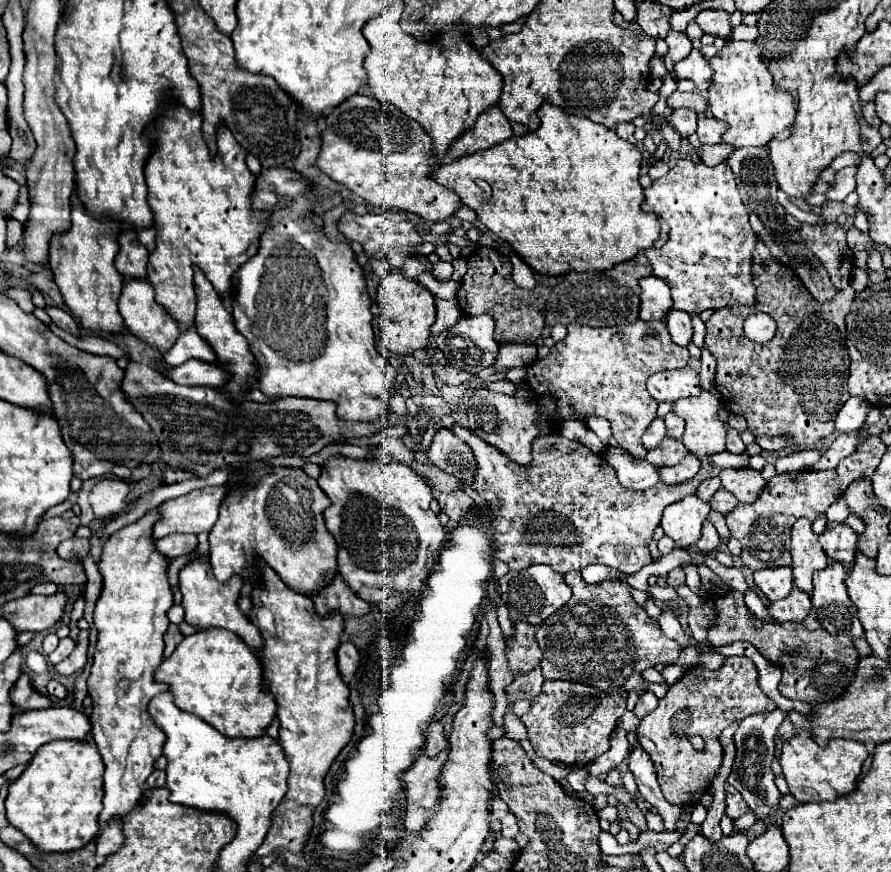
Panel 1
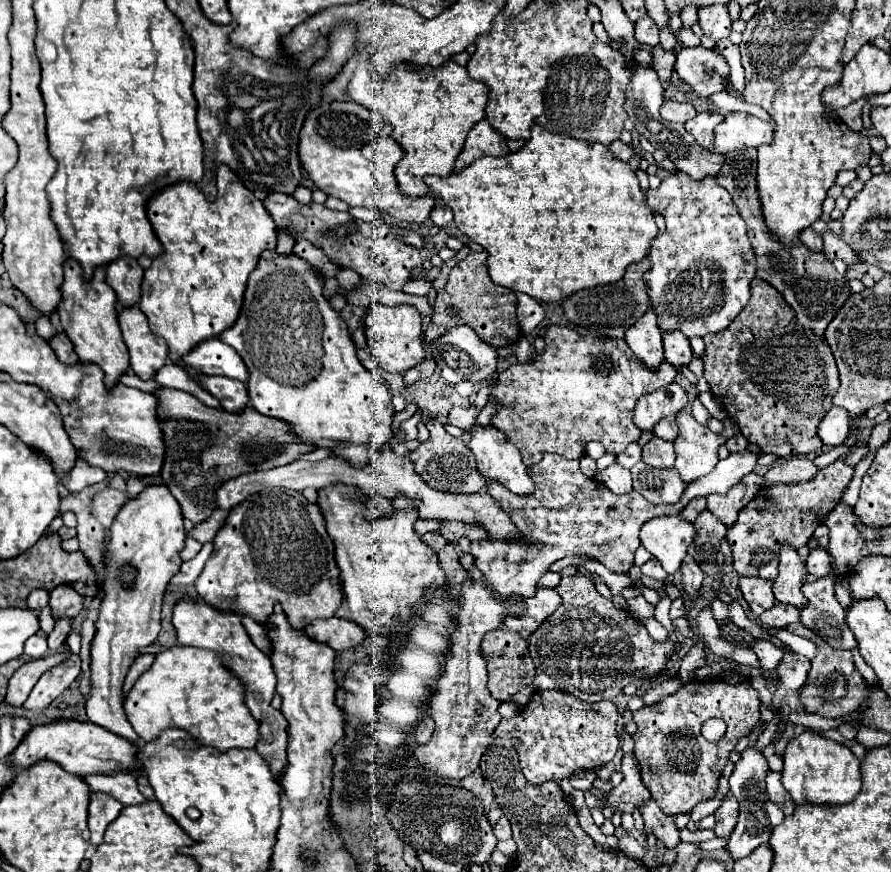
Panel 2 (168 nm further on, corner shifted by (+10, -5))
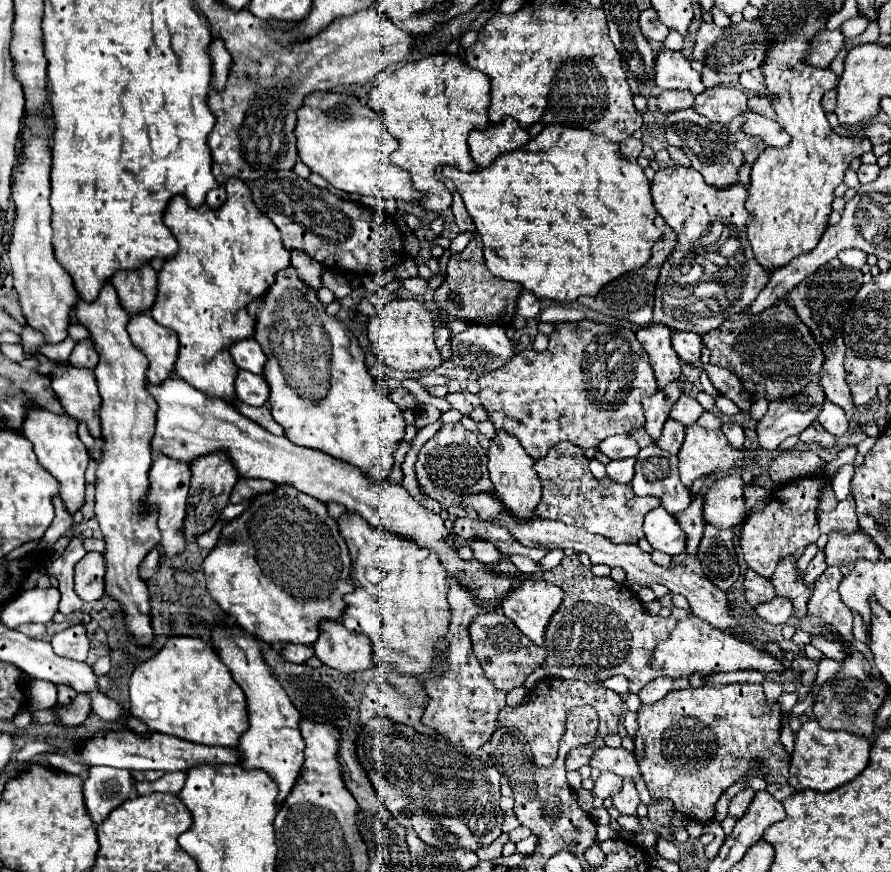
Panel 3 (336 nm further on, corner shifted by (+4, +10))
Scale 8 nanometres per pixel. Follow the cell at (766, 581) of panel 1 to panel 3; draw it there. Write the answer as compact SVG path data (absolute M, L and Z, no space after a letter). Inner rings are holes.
M747 570L745 574L745 600L749 602L749 606L759 606L763 602L769 602L775 596L773 584L771 580L759 576L753 570Z

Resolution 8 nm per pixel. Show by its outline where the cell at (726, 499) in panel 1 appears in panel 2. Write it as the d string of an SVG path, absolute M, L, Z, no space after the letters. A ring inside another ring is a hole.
M701 511L695 519L695 545L689 547L689 555L701 565L703 573L713 577L715 581L723 579L721 565L725 563L725 557L719 553L719 543L725 537L725 527L715 519L715 515L709 515L709 511Z

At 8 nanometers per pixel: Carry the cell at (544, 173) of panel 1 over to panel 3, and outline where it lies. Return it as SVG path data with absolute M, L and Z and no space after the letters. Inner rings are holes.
M549 124L549 126L543 128L543 132L539 136L531 138L523 148L519 148L515 152L509 152L505 156L499 156L499 160L495 160L489 168L467 174L467 172L461 172L453 166L445 166L443 176L451 178L457 186L457 192L463 196L465 208L467 208L469 216L473 218L477 232L481 234L483 254L485 254L485 262L487 262L487 268L491 270L491 274L497 276L497 278L521 284L521 288L533 292L535 298L539 298L539 300L547 298L547 300L555 300L555 302L575 302L579 296L595 296L611 280L615 280L615 278L623 276L625 272L631 272L631 270L641 268L643 264L647 264L649 258L651 258L653 244L661 238L661 230L653 224L653 220L657 216L657 210L653 206L651 192L649 192L651 182L645 178L643 168L637 164L635 158L621 156L619 154L619 144L613 144L611 140L605 140L603 136L597 136L595 132L587 132L583 128L569 128L569 126Z

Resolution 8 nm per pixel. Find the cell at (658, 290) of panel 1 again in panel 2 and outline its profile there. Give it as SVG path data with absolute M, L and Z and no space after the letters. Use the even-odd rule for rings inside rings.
M649 305L649 311L645 311L645 315L627 329L625 333L625 341L627 345L631 347L631 351L651 369L657 369L659 363L663 361L663 343L661 343L661 331L659 331L659 325L657 325L657 319L655 319L655 311L651 311L651 305Z

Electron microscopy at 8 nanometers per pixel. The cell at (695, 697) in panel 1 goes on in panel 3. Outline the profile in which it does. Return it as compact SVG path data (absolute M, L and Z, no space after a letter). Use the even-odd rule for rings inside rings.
M761 684L673 690L659 702L641 706L633 752L651 798L671 800L685 818L705 824L713 820L719 796L757 762L759 774L767 784L785 784L791 754L787 754L779 740L781 720L781 706L763 694Z

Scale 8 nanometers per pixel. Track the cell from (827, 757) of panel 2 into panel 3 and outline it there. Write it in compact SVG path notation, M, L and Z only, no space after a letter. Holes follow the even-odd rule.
M807 720L801 724L797 732L797 742L789 766L789 784L795 790L815 790L815 792L829 792L835 790L855 776L859 776L865 766L869 764L869 740L853 736L849 732L835 732L825 730L817 724L817 720Z

